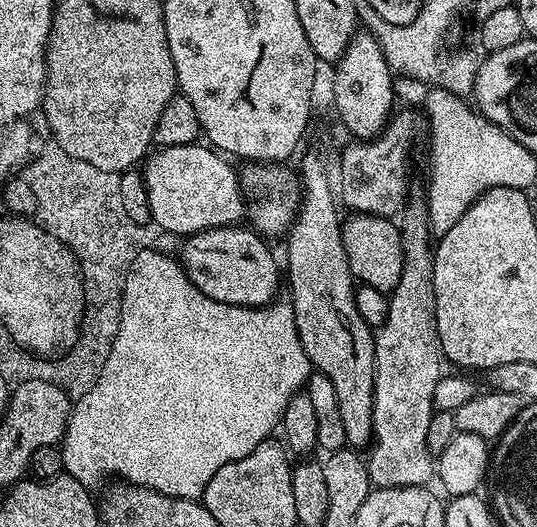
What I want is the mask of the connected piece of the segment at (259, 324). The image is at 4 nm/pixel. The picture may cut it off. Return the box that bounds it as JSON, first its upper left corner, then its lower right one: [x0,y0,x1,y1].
[60,249,312,499]

